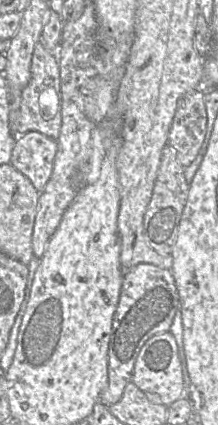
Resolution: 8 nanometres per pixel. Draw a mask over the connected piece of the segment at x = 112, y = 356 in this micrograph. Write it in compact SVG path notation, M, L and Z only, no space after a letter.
M139 264L125 272L118 305L112 319L108 344L107 382L100 394L100 402L109 408L110 405L117 403L121 399L126 385L132 380L134 365L141 348L151 337L169 332L179 311L180 299L170 270L152 264Z

